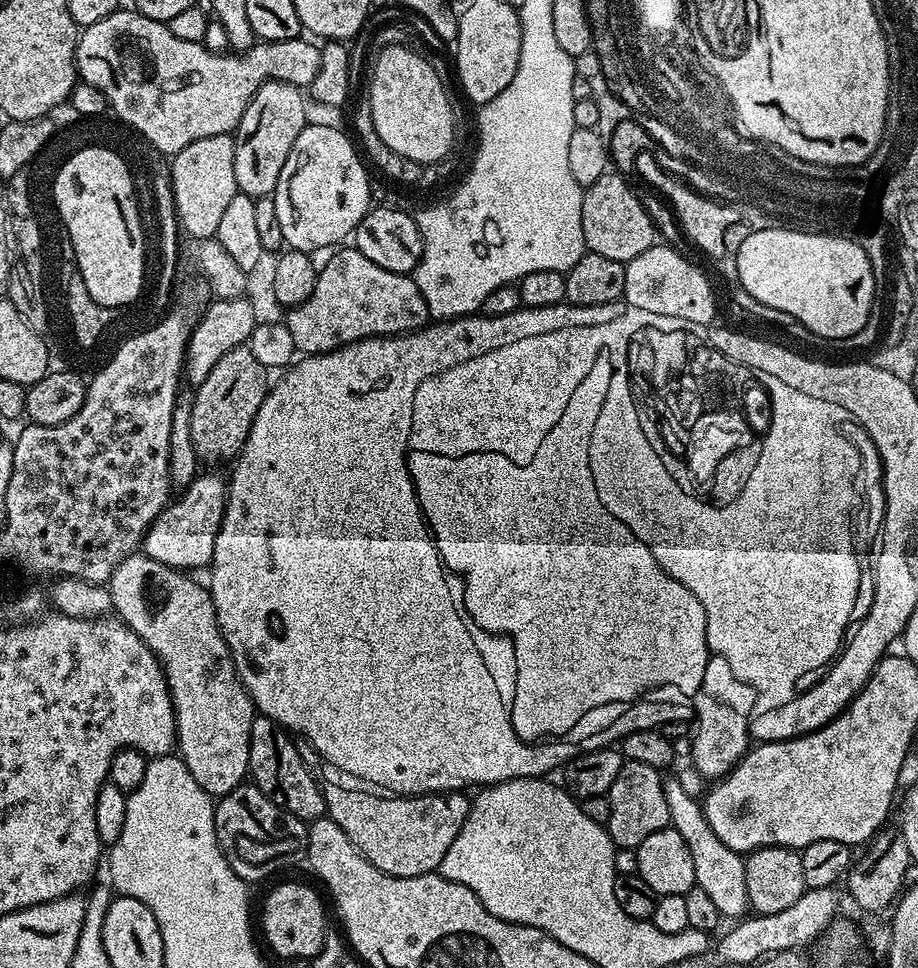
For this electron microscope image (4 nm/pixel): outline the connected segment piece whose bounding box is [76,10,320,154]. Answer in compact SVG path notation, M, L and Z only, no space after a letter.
M117 10L112 12L106 18L102 18L102 22L94 22L94 26L83 29L79 33L76 41L76 70L79 79L85 84L96 87L102 92L108 100L108 108L113 112L116 111L121 121L129 129L141 132L150 140L156 148L157 153L174 154L178 150L182 150L186 146L190 146L190 142L198 142L198 138L210 138L214 134L232 134L235 133L236 127L240 124L242 114L246 114L246 106L250 106L250 102L254 98L254 94L268 80L281 80L287 84L292 84L295 88L304 90L314 82L314 78L318 75L320 69L320 48L312 45L313 41L308 38L295 36L289 40L265 40L257 42L248 48L245 52L239 54L225 54L223 52L211 52L204 47L199 40L187 40L186 38L174 38L174 34L170 34L167 23L163 20L155 20L154 18L146 18L141 12L135 10Z

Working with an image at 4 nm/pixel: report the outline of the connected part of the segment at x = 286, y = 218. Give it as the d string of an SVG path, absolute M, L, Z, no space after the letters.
M312 122L304 127L302 134L298 134L298 142L294 142L294 150L290 150L286 166L282 166L282 174L272 196L274 210L278 210L278 222L282 226L282 238L291 251L316 254L319 248L331 249L344 242L339 240L347 236L349 239L358 222L362 222L368 213L370 178L364 169L361 153L353 144L348 141L346 133L328 124Z

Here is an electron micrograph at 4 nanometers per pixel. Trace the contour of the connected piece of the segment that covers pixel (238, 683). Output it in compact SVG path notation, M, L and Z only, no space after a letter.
M133 554L116 567L106 587L112 599L112 612L130 630L134 630L134 634L138 634L146 646L150 646L164 668L176 715L176 742L180 759L190 774L194 774L194 782L198 782L198 786L202 786L209 796L219 798L245 783L249 775L250 730L258 713L220 633L211 591L188 576L191 575L162 562L154 562L154 558L149 556Z

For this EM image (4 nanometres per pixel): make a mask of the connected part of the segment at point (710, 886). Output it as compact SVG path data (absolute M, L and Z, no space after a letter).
M665 777L663 794L666 796L670 826L678 830L689 847L690 858L694 863L694 874L698 888L705 890L713 899L721 917L736 920L749 911L749 895L746 894L746 876L743 855L728 846L711 829L705 818L703 805L694 800L685 786L676 778Z

